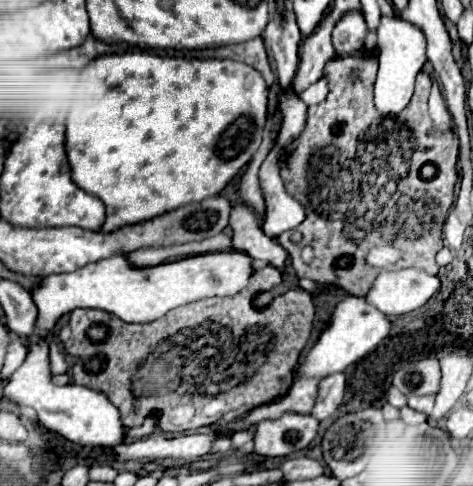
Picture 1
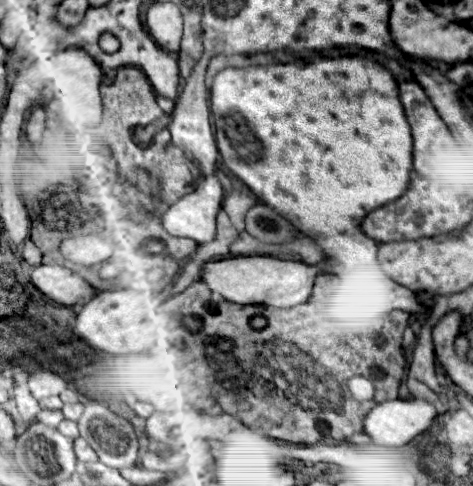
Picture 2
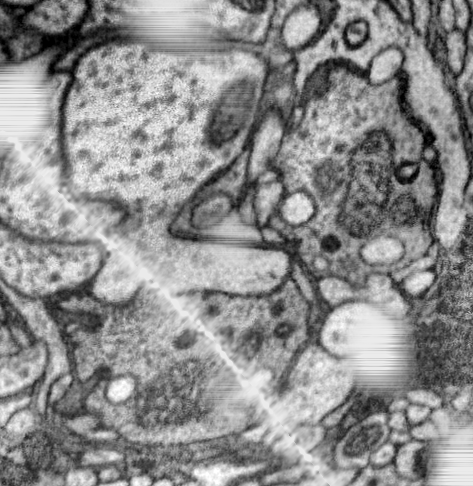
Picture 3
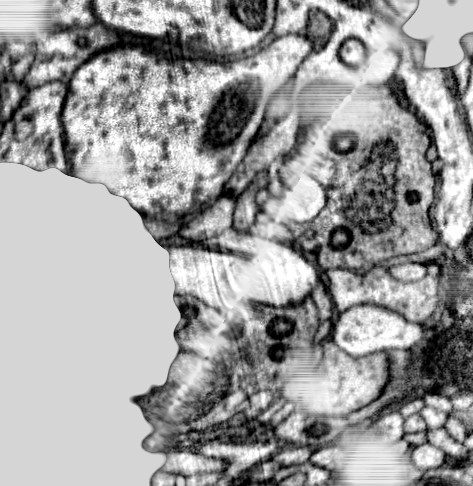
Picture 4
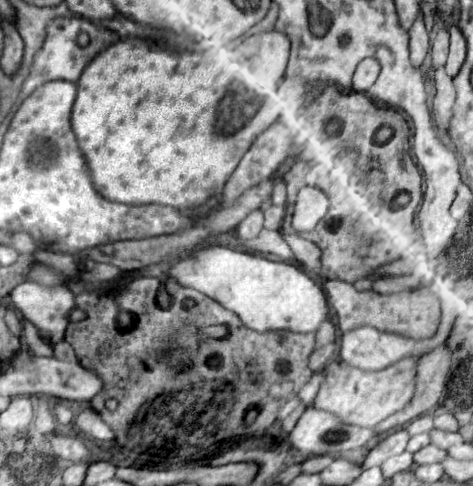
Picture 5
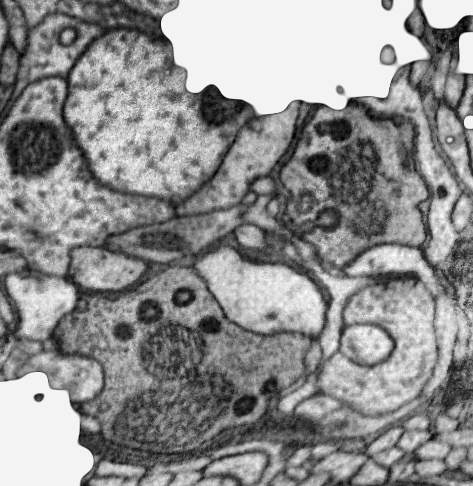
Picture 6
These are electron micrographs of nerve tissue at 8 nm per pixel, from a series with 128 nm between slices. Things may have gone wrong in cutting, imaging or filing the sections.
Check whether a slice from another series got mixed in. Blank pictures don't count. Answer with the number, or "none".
none

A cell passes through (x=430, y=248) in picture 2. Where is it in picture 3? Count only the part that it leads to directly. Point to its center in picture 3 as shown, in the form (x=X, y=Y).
(x=37, y=269)

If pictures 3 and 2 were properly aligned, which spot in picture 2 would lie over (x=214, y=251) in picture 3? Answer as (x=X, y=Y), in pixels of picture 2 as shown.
(x=256, y=264)

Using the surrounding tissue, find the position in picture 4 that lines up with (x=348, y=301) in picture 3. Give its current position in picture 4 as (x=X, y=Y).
(x=357, y=298)

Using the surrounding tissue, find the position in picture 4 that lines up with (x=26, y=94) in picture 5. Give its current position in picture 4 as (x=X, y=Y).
(x=15, y=96)

